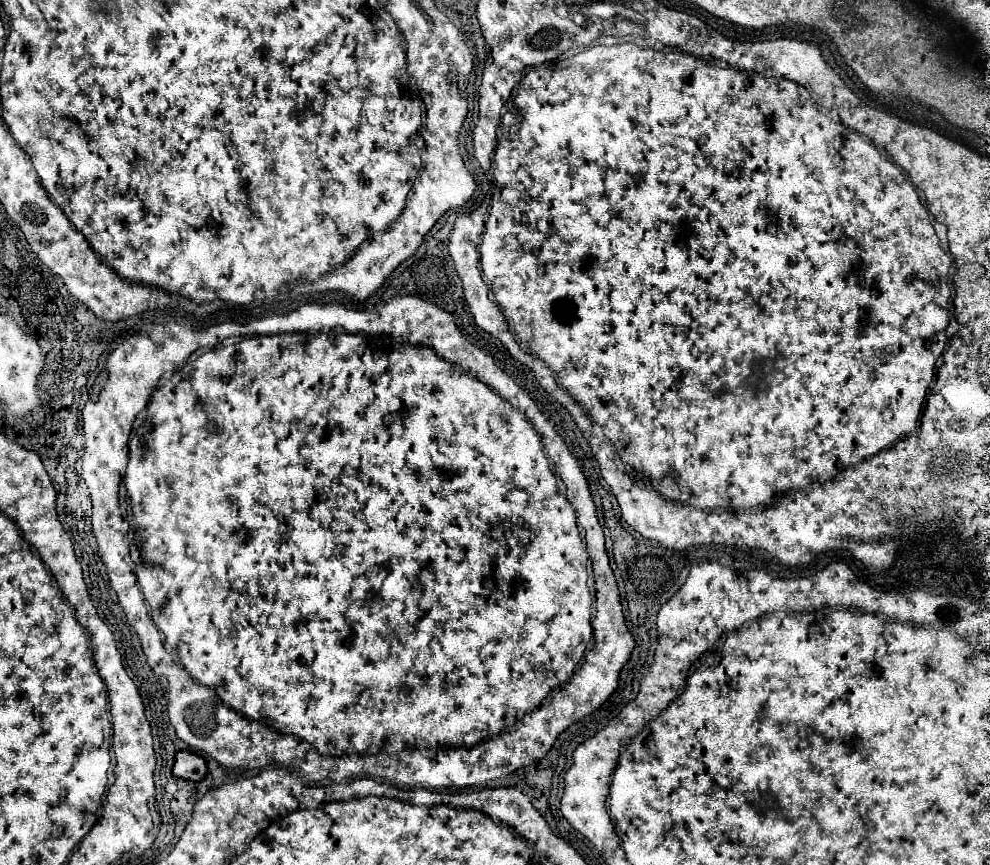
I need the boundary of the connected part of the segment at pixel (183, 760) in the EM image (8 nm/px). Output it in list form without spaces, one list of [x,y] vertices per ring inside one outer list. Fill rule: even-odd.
[[[179,751],[175,757],[173,775],[189,781],[201,781],[207,775],[207,763],[193,751]]]

